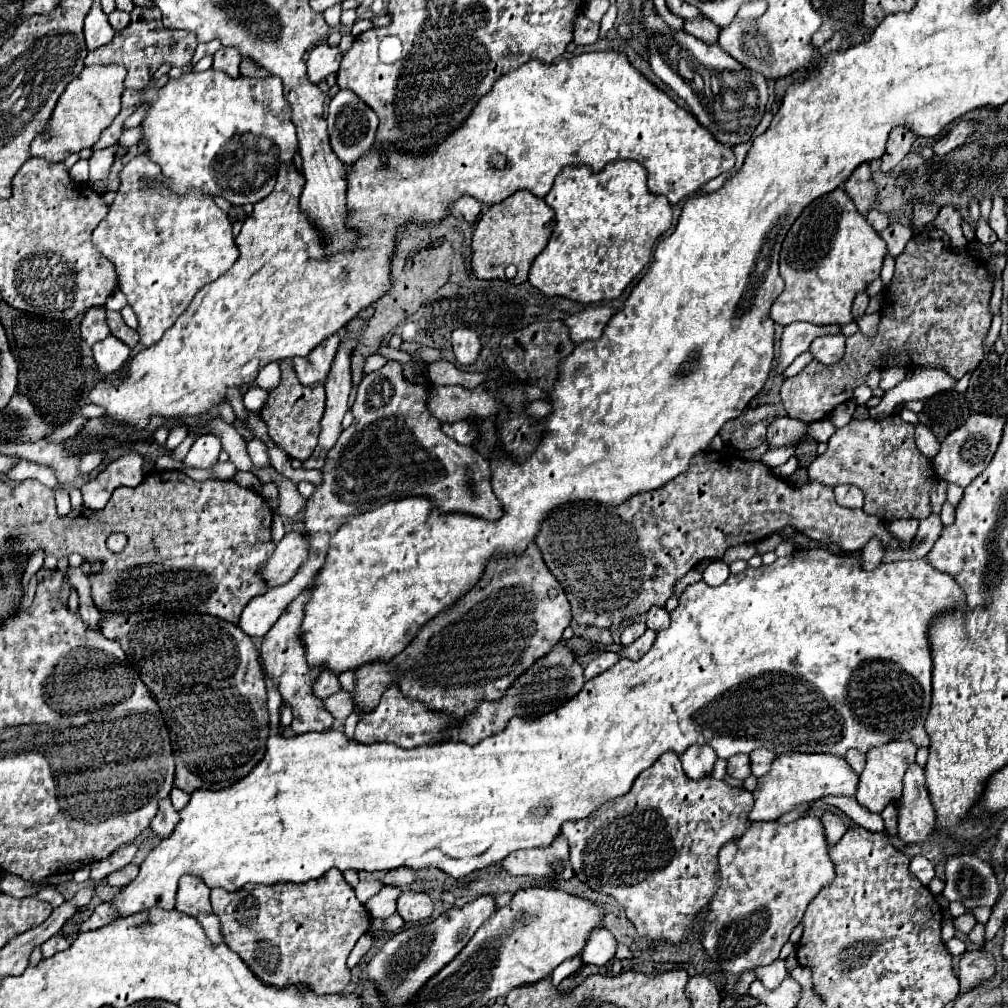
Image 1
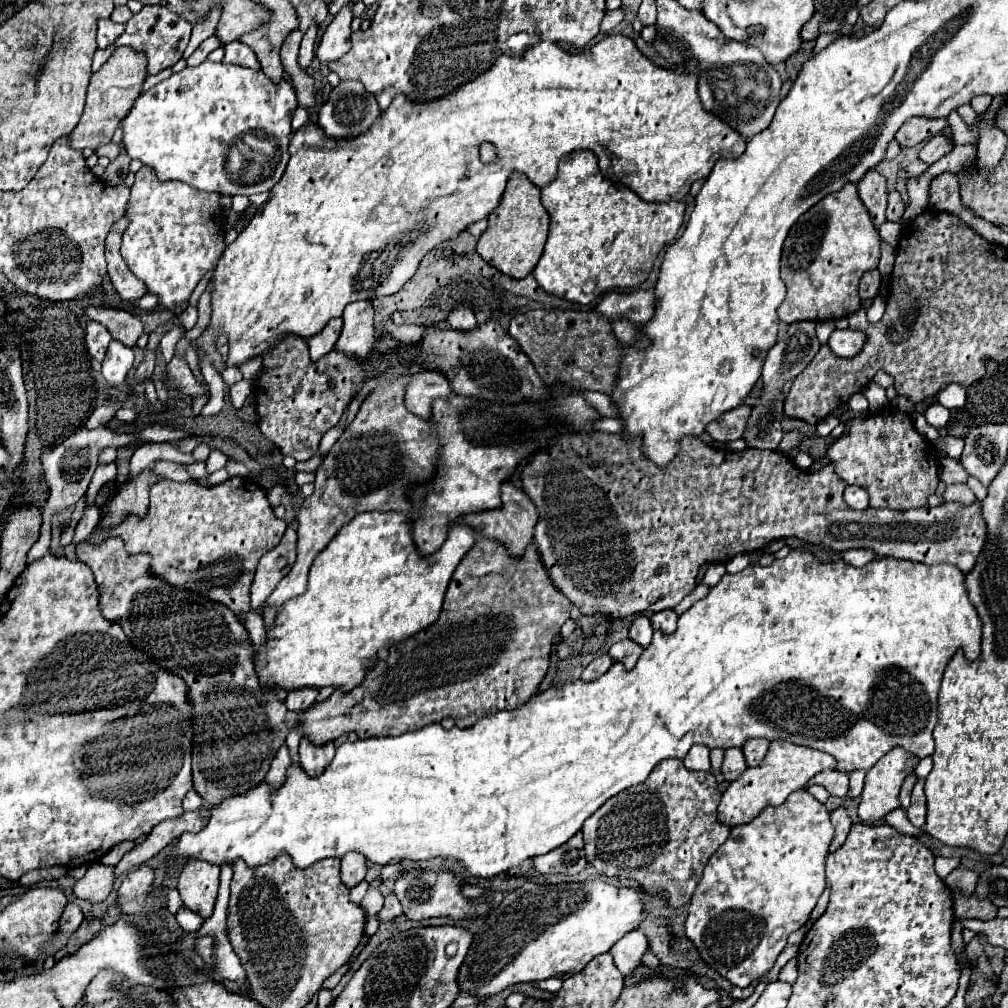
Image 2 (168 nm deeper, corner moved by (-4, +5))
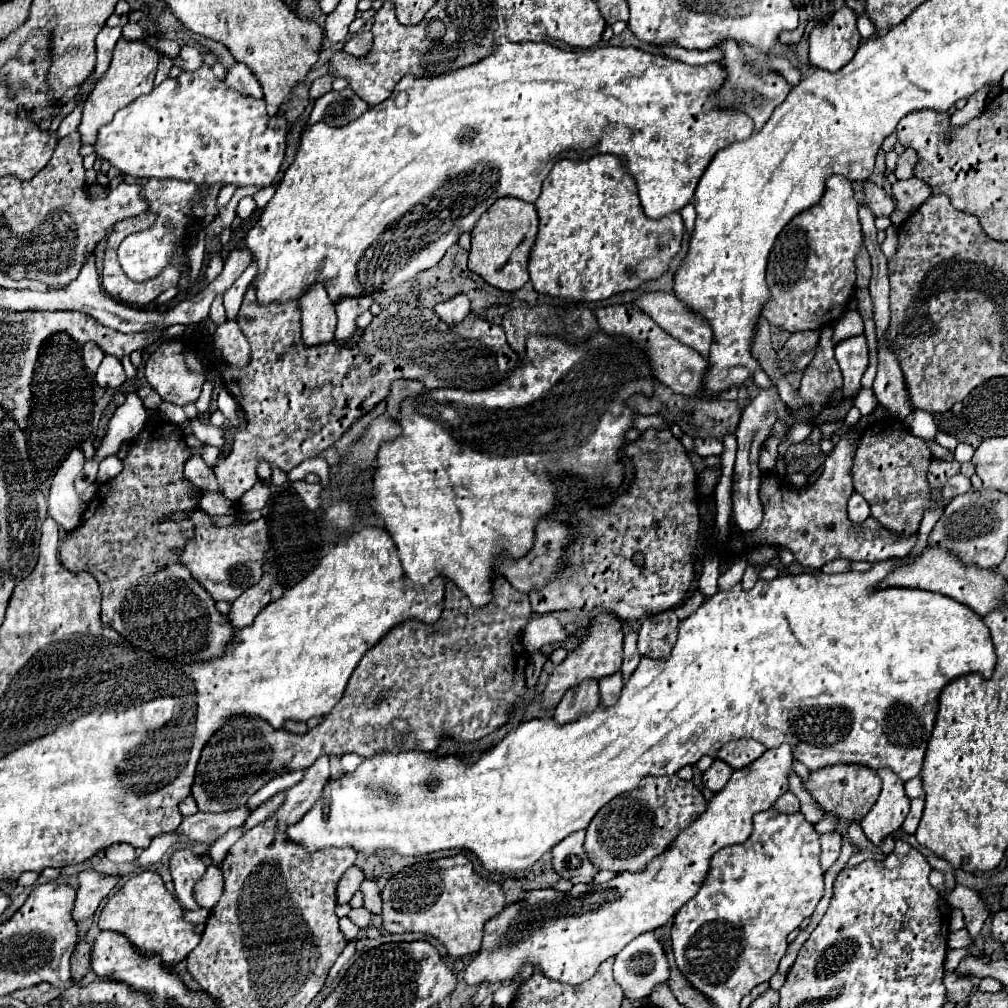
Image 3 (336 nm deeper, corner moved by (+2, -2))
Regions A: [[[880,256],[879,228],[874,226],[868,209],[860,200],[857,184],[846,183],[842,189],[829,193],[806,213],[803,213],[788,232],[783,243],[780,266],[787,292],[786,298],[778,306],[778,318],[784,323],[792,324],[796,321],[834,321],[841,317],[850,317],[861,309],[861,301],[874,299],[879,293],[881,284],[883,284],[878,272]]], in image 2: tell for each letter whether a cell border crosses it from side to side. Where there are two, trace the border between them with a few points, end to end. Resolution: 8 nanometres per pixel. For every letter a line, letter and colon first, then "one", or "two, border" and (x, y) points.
A: two, border (877, 268), (868, 270), (861, 277), (858, 284), (858, 296), (861, 300)

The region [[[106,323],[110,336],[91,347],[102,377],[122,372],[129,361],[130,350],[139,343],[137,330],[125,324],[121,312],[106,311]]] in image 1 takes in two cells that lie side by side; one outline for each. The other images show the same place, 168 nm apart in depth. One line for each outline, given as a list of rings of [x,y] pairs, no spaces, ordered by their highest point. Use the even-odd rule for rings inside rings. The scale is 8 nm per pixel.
[[[106,311],[106,323],[110,328],[110,335],[118,338],[123,344],[129,346],[130,349],[134,348],[139,343],[139,334],[137,330],[127,326],[122,319],[121,312]]]
[[[110,335],[91,347],[93,360],[102,377],[122,372],[130,356],[130,347]]]

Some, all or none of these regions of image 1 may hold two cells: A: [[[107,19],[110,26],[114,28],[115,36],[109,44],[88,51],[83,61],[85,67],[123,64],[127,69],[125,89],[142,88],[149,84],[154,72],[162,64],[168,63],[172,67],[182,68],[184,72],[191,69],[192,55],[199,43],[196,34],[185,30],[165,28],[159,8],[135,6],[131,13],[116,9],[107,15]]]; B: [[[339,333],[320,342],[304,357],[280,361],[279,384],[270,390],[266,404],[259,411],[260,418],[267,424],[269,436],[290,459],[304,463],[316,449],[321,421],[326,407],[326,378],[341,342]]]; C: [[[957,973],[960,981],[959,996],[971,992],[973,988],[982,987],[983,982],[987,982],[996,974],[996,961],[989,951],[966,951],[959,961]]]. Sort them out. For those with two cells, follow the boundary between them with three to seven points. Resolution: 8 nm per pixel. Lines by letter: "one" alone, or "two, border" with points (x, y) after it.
A: two, border (131, 13), (130, 21), (127, 25), (115, 31)
B: two, border (290, 360), (297, 378), (304, 385), (311, 385), (316, 382), (322, 385)
C: one

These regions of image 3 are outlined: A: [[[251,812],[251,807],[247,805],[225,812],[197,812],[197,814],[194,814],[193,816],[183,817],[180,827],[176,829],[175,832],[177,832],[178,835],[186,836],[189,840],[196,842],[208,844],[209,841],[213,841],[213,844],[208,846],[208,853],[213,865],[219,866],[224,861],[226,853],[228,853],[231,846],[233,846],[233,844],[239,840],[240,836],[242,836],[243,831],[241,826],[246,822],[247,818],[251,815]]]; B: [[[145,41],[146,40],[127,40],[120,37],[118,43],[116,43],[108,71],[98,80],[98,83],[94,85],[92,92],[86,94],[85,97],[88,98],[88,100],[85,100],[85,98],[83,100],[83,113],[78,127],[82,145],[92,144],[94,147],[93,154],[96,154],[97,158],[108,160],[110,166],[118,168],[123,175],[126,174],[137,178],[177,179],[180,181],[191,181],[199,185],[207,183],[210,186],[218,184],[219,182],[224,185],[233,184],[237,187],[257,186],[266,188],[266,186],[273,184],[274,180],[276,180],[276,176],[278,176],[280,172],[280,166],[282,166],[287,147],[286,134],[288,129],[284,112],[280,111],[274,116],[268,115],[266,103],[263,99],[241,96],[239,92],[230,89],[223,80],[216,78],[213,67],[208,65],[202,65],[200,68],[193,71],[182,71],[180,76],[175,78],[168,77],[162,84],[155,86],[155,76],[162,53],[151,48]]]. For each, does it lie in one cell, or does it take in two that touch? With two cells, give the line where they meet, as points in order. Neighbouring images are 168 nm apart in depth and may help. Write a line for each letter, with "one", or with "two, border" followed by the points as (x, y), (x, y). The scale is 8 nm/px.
A: two, border (240, 827), (231, 827), (219, 838), (215, 837), (212, 840)
B: two, border (155, 86), (120, 108), (110, 121), (97, 131), (93, 145)

